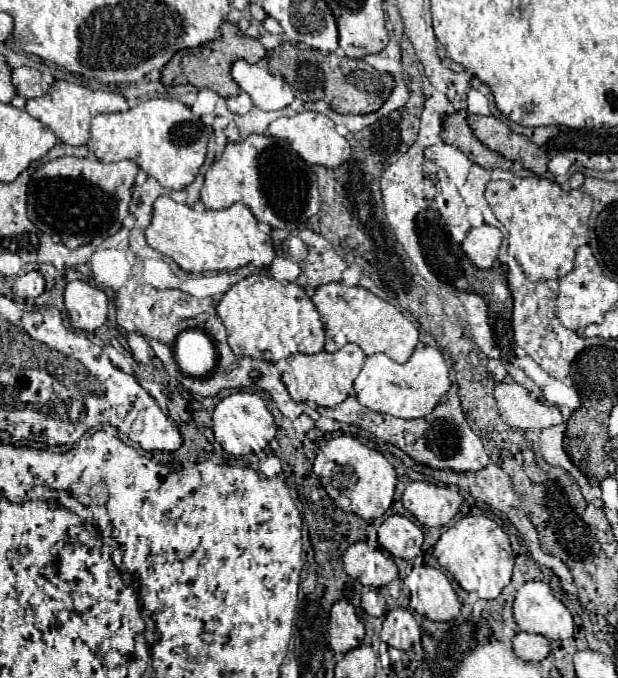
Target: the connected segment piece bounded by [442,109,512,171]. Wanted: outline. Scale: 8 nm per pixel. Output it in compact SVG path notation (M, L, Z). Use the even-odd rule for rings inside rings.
M464 109L462 111L456 111L452 115L446 115L444 117L444 123L446 125L458 125L458 137L442 137L442 141L448 143L448 145L458 147L472 163L476 163L480 167L486 167L486 169L498 167L502 171L512 171L512 161L504 159L496 151L490 151L486 145L482 145L474 137L474 133L472 133L466 117L468 117L468 111L464 111Z

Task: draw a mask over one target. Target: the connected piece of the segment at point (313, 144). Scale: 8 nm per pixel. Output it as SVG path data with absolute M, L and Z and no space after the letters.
M304 111L304 113L296 113L294 117L282 117L278 121L274 121L268 127L268 133L272 137L278 139L286 139L292 149L308 163L308 165L322 165L322 167L338 167L342 165L348 157L350 157L350 145L348 141L336 133L334 121L322 113L314 113L314 111Z

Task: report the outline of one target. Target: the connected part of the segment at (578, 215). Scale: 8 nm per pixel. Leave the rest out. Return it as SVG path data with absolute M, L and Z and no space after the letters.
M530 175L530 177L512 177L512 179L490 181L486 185L486 201L488 201L492 213L496 215L496 219L508 231L508 253L522 265L522 271L530 281L560 279L572 271L576 249L586 243L588 217L592 211L592 199L586 193L582 193L578 189L564 191L558 183L548 181L546 177Z

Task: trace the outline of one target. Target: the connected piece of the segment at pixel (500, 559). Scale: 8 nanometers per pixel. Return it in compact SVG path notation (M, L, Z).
M468 515L452 523L434 545L434 557L446 567L464 591L474 591L480 599L496 599L510 583L514 551L508 535L484 515Z

